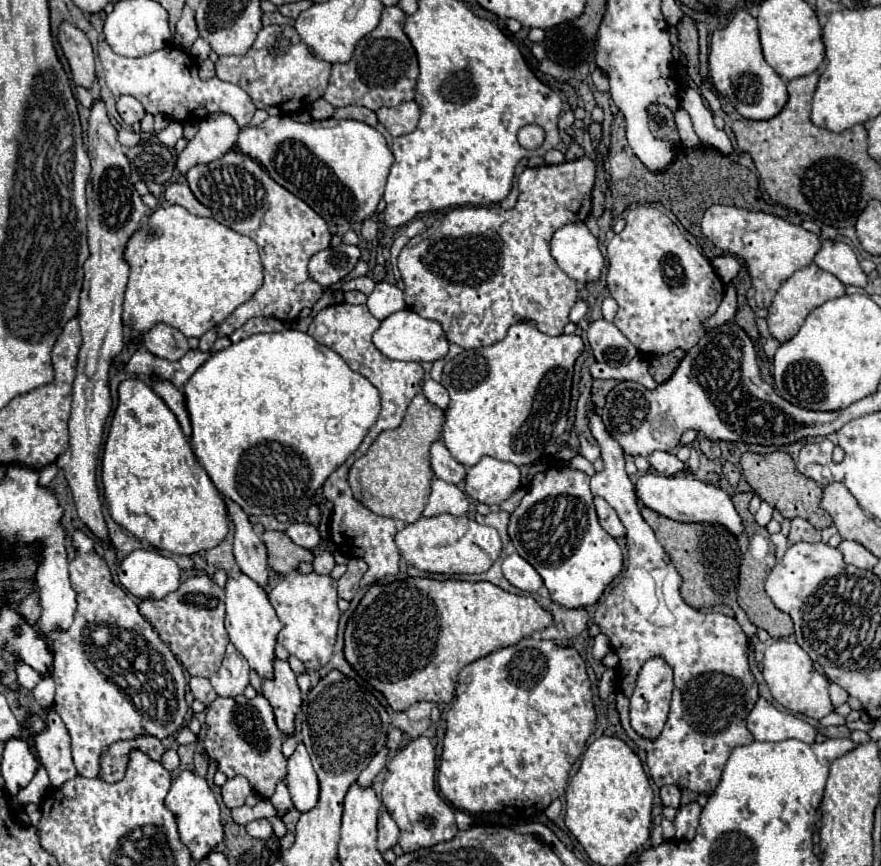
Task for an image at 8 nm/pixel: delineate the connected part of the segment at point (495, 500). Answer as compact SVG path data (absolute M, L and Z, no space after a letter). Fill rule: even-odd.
M484 456L466 474L466 494L482 504L500 506L520 488L520 470L512 462Z

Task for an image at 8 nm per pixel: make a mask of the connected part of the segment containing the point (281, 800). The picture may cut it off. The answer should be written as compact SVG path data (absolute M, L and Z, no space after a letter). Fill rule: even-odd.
M284 782L278 784L274 796L270 798L270 802L274 804L274 808L278 810L278 816L282 816L286 810L292 808L292 802L290 802L290 792L288 792L288 786Z

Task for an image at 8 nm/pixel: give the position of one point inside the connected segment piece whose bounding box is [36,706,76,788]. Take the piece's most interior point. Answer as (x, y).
(54, 747)

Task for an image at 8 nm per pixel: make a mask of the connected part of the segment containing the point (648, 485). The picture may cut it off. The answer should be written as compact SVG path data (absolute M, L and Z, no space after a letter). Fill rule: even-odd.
M642 474L636 482L638 498L644 506L656 510L658 514L678 520L678 522L706 522L706 524L722 524L726 526L734 536L740 536L744 532L742 518L738 516L730 496L718 488L710 486L706 482L700 482L692 476L680 474L680 476L662 476L662 474Z

